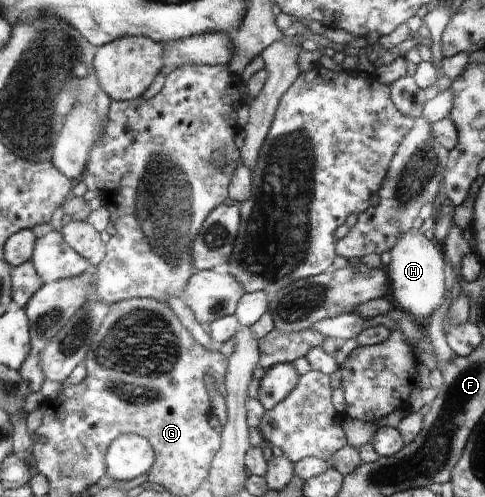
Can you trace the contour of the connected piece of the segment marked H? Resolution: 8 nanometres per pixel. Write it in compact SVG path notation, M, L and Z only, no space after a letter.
M419 231L404 232L396 246L390 251L390 264L385 267L389 273L391 295L414 321L428 318L444 302L444 258L440 250Z

